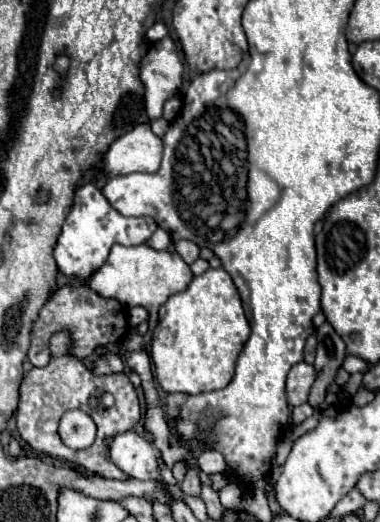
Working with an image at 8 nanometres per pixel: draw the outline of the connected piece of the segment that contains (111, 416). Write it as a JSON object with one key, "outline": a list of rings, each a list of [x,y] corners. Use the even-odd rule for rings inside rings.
{"outline":[[[69,329],[57,331],[51,337],[49,349],[51,359],[45,367],[33,367],[21,381],[19,389],[19,409],[17,409],[17,431],[21,439],[37,453],[45,453],[51,457],[59,457],[71,461],[89,473],[97,473],[99,477],[127,481],[129,475],[121,473],[109,459],[109,443],[117,433],[133,429],[141,417],[139,397],[129,381],[127,373],[109,373],[109,375],[95,375],[81,359],[77,359],[69,349],[73,345],[73,337]],[[105,395],[113,397],[113,405],[105,405]],[[67,409],[81,409],[89,413],[97,425],[97,439],[91,447],[83,451],[73,451],[57,437],[57,425],[61,415]]]}

